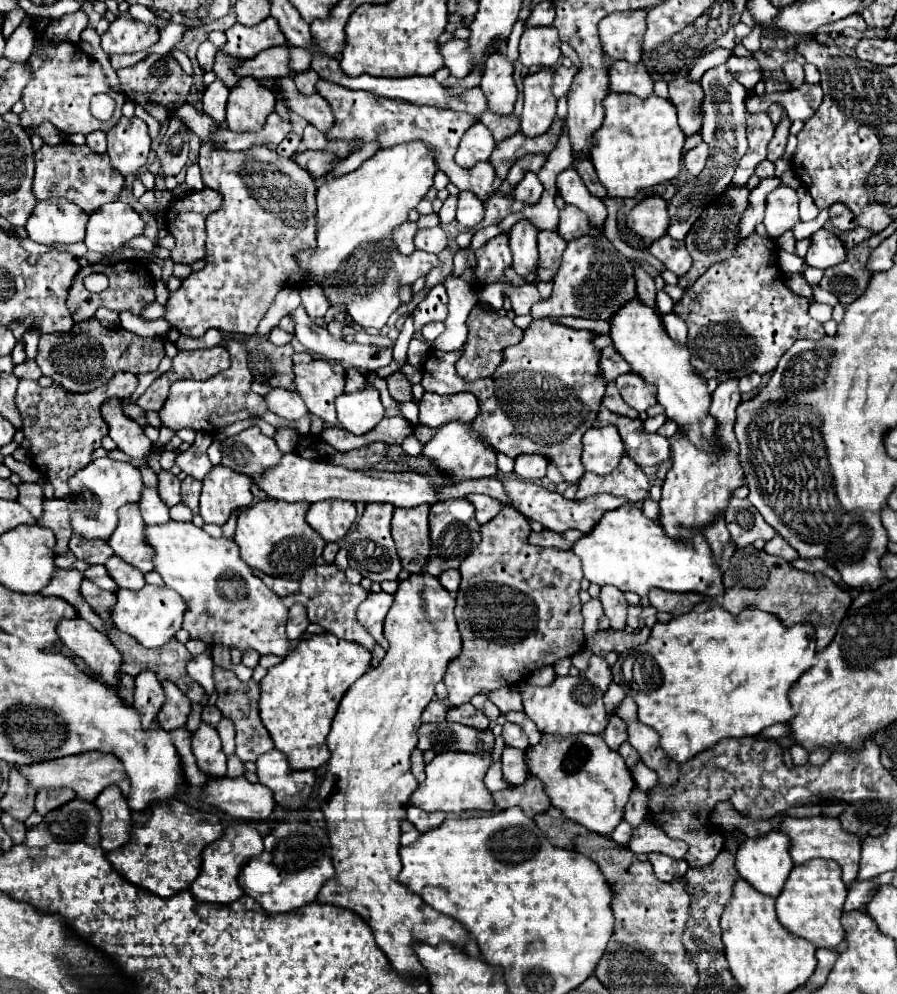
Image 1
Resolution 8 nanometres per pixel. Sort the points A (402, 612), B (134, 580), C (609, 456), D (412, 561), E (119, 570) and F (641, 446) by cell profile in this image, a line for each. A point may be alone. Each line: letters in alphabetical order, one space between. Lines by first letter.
A
B E
C
D
F

